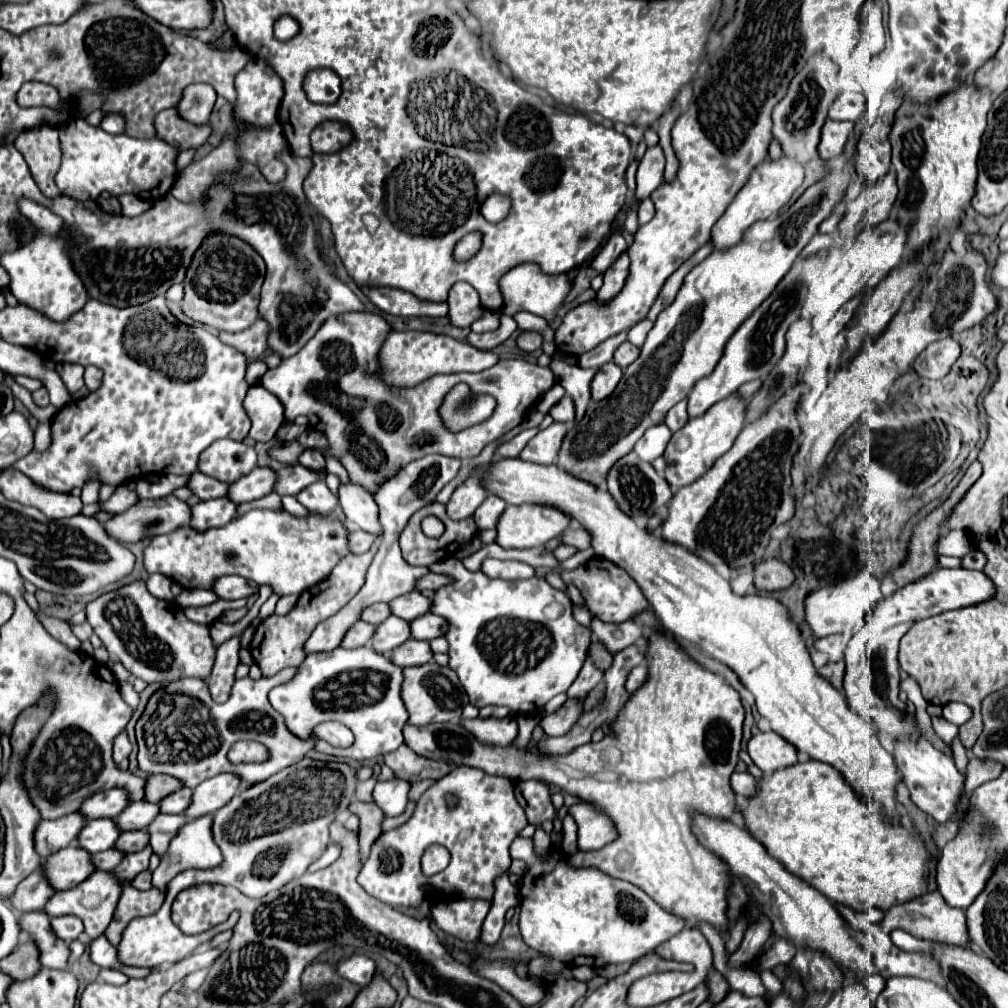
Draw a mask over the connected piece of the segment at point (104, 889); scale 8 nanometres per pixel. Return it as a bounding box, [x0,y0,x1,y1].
[45,871,121,941]

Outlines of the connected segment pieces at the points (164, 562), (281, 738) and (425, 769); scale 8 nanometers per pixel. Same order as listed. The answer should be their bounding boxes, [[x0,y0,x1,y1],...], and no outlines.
[[145,509,347,595],[135,667,313,789],[383,745,451,783]]

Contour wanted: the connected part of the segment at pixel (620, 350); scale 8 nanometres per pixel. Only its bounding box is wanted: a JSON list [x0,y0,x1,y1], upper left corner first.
[613,341,639,369]

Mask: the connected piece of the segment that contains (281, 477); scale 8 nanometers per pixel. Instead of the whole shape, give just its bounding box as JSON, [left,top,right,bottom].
[273,465,325,495]

